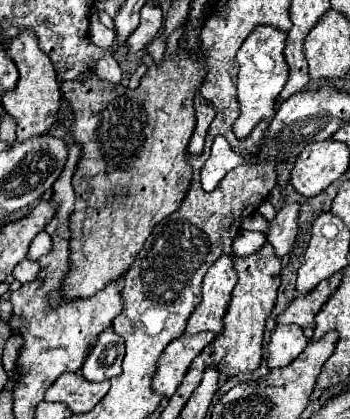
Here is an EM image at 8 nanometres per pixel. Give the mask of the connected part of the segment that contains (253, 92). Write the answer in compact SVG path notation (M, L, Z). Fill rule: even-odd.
M256 26L254 32L244 40L240 46L236 60L238 60L238 102L240 102L240 116L234 122L234 132L238 138L246 138L252 128L262 118L274 116L274 104L280 96L282 88L288 82L288 64L284 58L284 40L286 32L276 30L272 26Z

